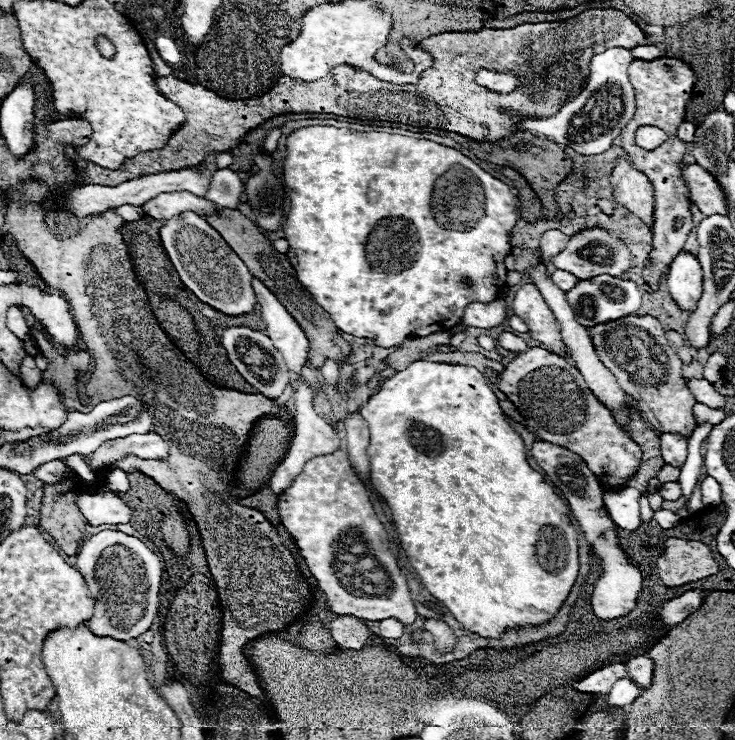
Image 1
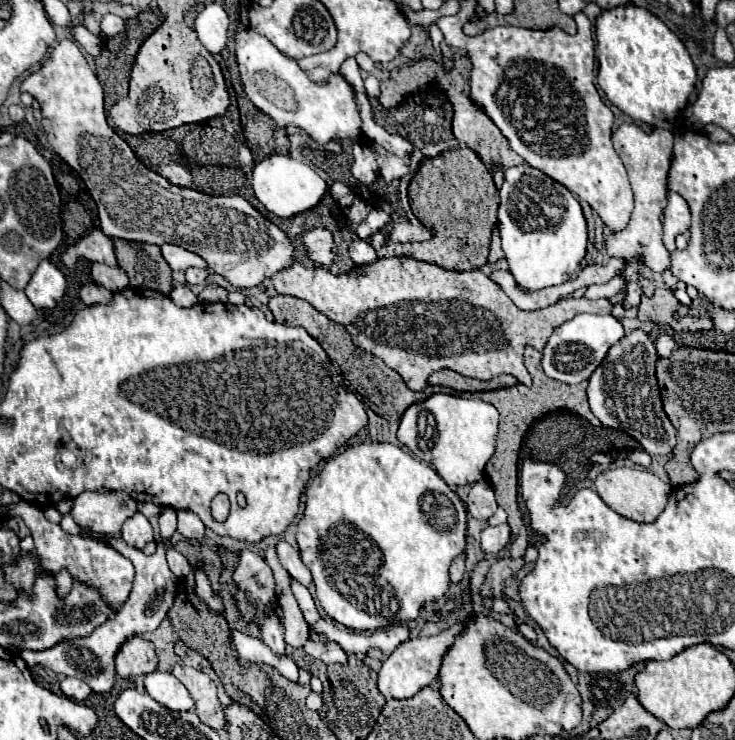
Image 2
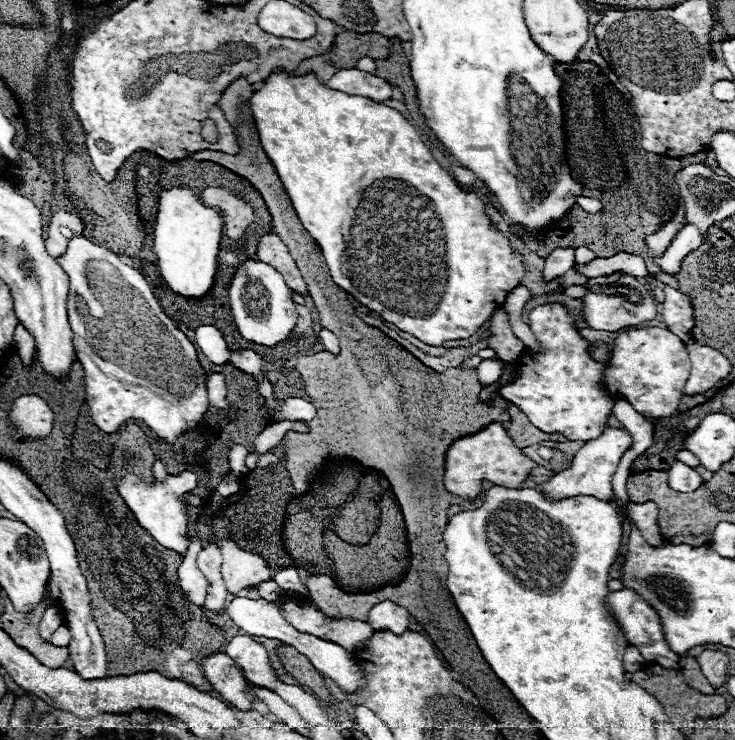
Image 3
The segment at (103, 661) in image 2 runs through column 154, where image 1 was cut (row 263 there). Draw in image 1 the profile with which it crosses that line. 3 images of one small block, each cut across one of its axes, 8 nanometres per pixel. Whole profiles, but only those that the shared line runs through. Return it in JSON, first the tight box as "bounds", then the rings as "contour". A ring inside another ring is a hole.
{"bounds":[552,228,630,280],"contour":[[[592,228],[592,230],[586,230],[582,232],[580,236],[572,236],[568,246],[556,254],[552,258],[552,264],[558,268],[558,270],[568,270],[572,272],[574,276],[578,276],[580,280],[588,280],[592,276],[598,276],[598,274],[610,274],[610,276],[620,276],[622,272],[628,270],[630,266],[630,252],[628,248],[614,236],[610,236],[608,232],[600,230],[600,228]]]}

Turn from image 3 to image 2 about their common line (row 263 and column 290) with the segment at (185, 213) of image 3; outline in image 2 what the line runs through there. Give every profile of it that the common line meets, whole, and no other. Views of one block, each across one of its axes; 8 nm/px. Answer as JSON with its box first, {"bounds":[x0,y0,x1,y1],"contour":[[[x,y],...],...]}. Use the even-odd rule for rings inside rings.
{"bounds":[252,154,328,218],"contour":[[[274,154],[256,164],[252,172],[252,190],[268,212],[280,218],[290,218],[306,210],[312,210],[316,204],[320,204],[328,192],[328,184],[308,164],[298,162],[290,156]]]}

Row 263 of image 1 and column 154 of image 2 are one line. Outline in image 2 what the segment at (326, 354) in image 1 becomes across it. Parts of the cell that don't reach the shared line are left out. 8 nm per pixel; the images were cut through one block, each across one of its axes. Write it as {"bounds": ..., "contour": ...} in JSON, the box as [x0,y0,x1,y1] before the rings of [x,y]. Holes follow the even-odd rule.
{"bounds":[114,238,172,294],"contour":[[[114,238],[118,266],[126,270],[132,288],[150,288],[162,294],[172,290],[172,270],[160,254],[160,246]]]}

